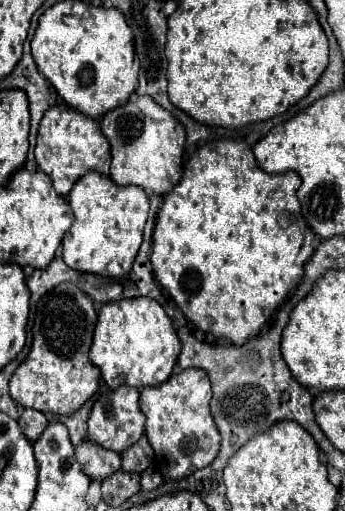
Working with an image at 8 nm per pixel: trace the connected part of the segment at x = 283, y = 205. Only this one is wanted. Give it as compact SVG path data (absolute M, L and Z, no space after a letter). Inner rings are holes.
M221 139L217 143L207 143L187 161L187 165L183 167L183 177L181 181L173 187L171 193L167 193L163 197L163 205L159 209L157 215L157 225L153 231L153 251L151 251L151 265L153 265L153 273L157 277L157 281L161 283L163 289L169 291L169 295L173 297L173 301L179 305L179 309L185 313L185 317L189 321L193 321L199 329L213 333L215 337L225 337L227 341L235 343L235 345L243 345L249 337L259 335L261 327L267 323L267 319L271 317L271 313L277 309L277 305L285 299L285 295L289 291L293 291L299 283L299 279L303 277L303 267L307 263L307 259L313 255L313 243L315 243L315 233L313 229L309 229L307 221L301 215L301 205L297 201L297 189L301 185L301 179L297 173L289 171L289 173L265 173L263 169L259 169L255 157L253 157L253 149L249 143L245 141L235 141L235 139ZM287 211L293 215L291 223L287 227L279 225L279 215Z

